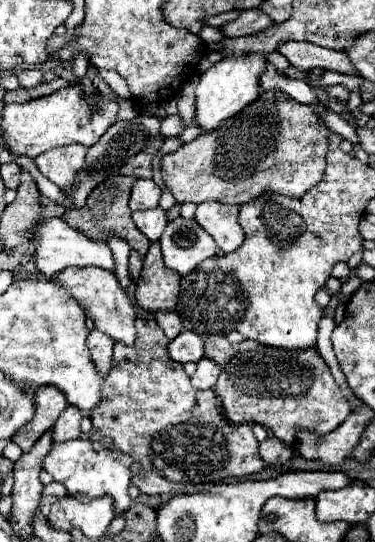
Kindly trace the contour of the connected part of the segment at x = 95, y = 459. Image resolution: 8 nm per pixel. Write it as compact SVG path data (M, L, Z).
M69 440L69 442L61 442L61 444L53 444L49 456L43 462L43 468L53 476L55 482L61 482L67 490L69 496L75 496L81 502L89 502L101 496L109 496L113 500L113 508L115 508L115 516L121 516L127 512L127 508L131 506L131 498L129 498L129 482L131 482L131 464L133 460L127 454L121 452L113 452L113 450L93 450L91 440Z

